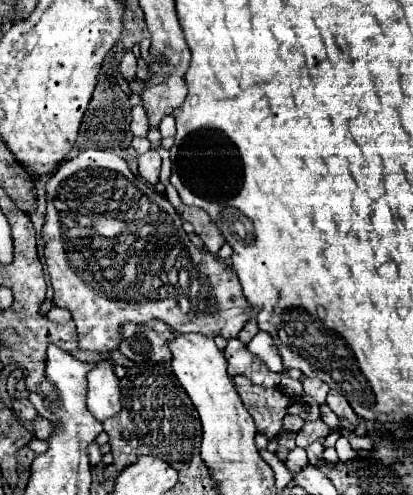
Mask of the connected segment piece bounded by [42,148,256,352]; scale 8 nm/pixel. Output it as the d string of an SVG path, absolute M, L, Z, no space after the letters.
M90 148L90 150L80 152L76 158L62 162L58 172L46 184L46 198L48 198L48 208L46 208L46 224L44 224L42 238L44 238L44 246L46 246L44 248L46 264L48 264L48 272L50 272L52 288L54 288L54 304L58 308L68 308L72 312L72 320L74 320L77 328L78 348L94 350L94 352L110 352L110 350L118 348L118 344L120 344L120 326L126 320L136 322L136 324L144 324L152 318L158 318L164 324L168 324L172 330L178 330L178 332L202 332L206 336L224 336L228 340L228 338L236 338L238 332L242 330L244 322L248 318L256 316L256 310L246 302L246 298L242 294L242 286L240 286L236 274L232 270L224 268L220 262L216 262L216 258L210 252L200 252L190 242L188 234L184 232L182 218L178 216L174 206L168 202L168 198L162 196L160 192L156 192L150 184L146 184L138 176L134 176L130 172L126 160L116 156L112 150Z

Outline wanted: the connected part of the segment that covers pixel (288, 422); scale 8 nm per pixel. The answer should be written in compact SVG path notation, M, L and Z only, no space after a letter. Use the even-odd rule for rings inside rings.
M286 414L284 416L284 430L286 432L298 432L304 426L304 420L296 414Z

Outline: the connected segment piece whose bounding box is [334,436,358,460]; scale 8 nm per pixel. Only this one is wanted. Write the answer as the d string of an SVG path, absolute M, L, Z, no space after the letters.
M340 436L340 440L336 442L336 452L338 452L338 458L340 460L350 460L350 458L354 458L354 456L358 456L352 448L350 448L350 442L348 442L348 438L346 436Z

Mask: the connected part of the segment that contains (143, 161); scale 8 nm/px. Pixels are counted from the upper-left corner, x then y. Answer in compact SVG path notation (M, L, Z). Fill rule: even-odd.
M148 150L144 154L138 156L138 172L144 180L148 180L150 184L156 184L158 182L158 174L160 174L160 154L156 150Z

